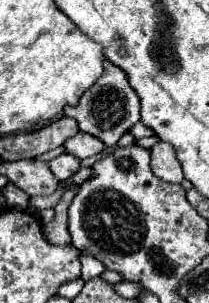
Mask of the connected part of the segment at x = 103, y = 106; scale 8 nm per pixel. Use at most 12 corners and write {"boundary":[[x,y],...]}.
{"boundary":[[126,74],[102,76],[64,114],[108,148],[140,120]]}

